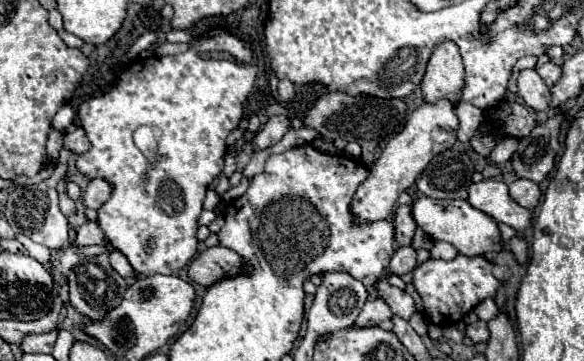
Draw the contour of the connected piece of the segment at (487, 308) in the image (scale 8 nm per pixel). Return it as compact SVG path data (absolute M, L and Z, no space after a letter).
M494 297L482 301L482 303L476 307L476 313L478 313L478 317L480 317L482 321L492 321L494 317L498 317L498 311L500 311L500 307L498 307L498 303L496 303Z

